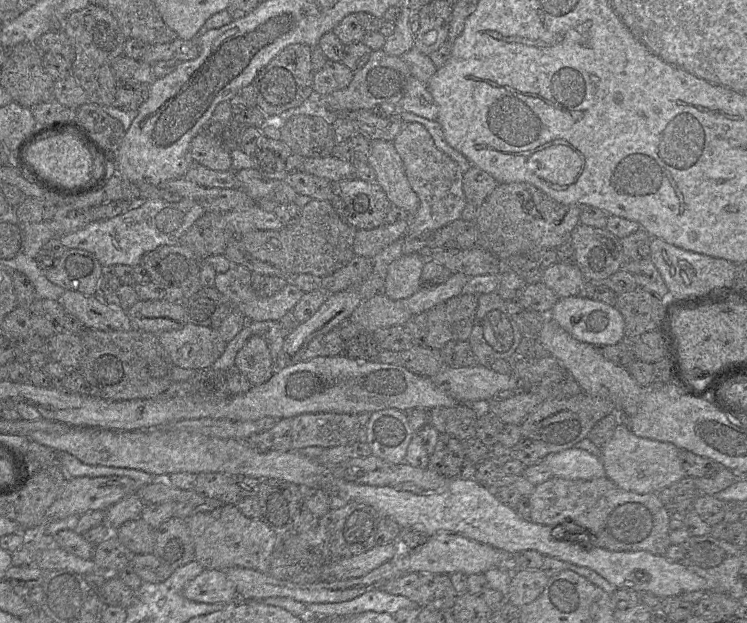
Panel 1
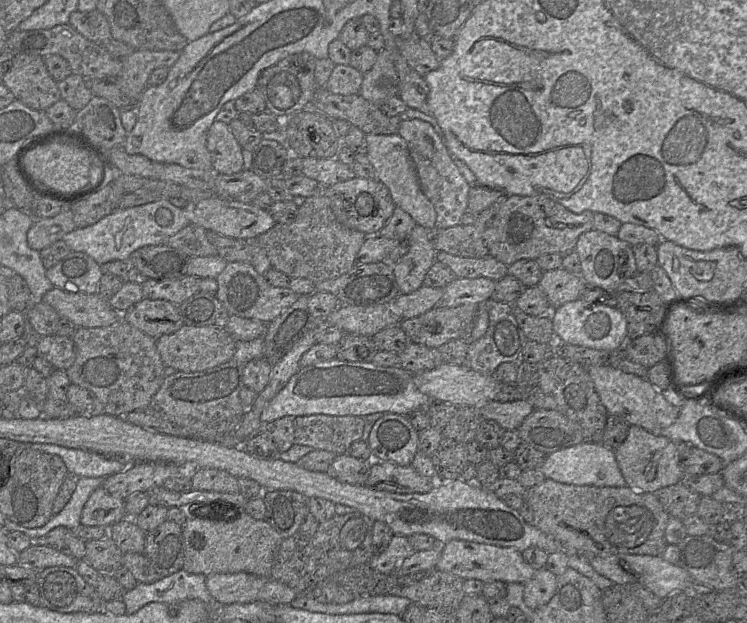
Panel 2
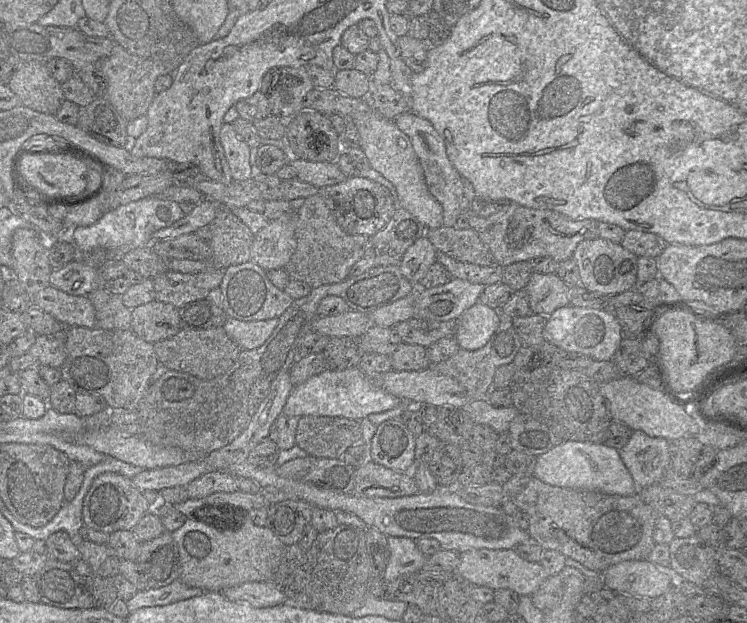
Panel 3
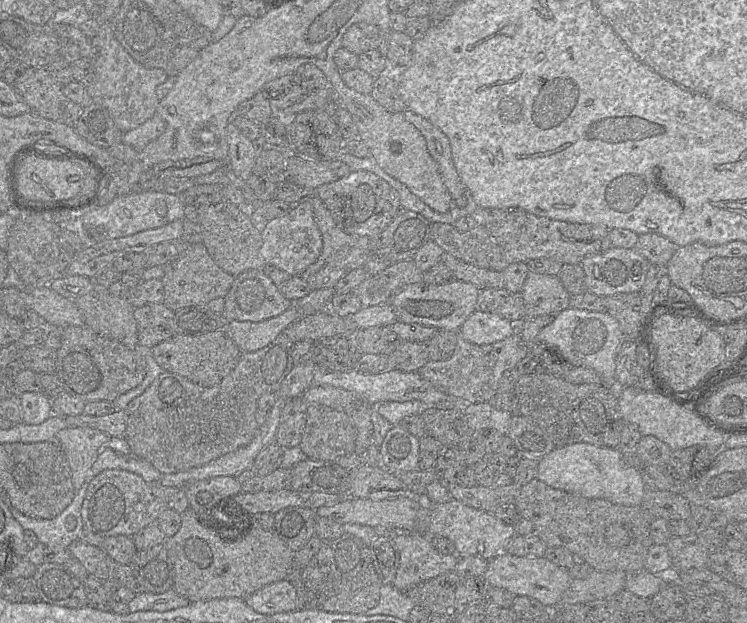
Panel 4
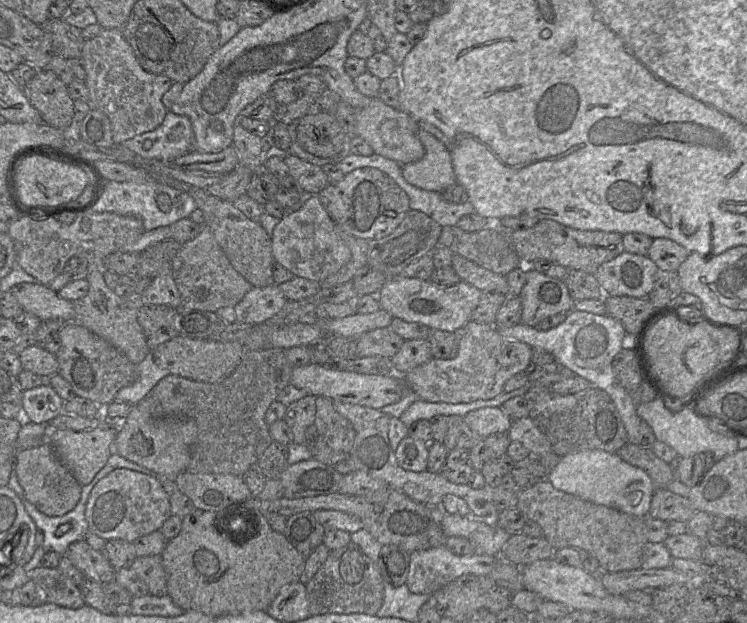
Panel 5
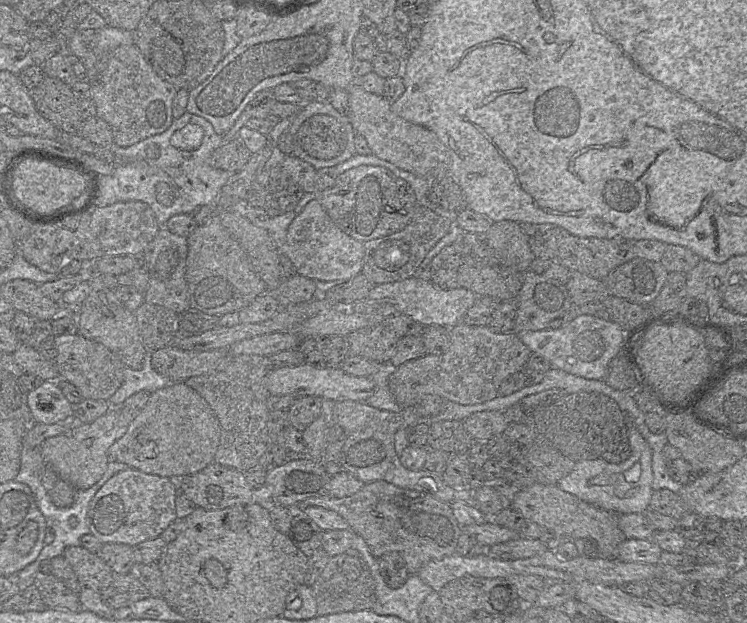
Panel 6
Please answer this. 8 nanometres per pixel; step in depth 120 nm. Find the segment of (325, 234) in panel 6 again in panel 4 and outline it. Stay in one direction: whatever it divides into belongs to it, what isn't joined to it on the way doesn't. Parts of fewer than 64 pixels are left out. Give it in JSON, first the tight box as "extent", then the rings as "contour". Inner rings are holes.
{"extent":[260,198,323,276],"contour":[[[311,198],[284,216],[274,218],[261,227],[260,254],[266,265],[272,265],[290,276],[300,276],[321,254],[323,241],[316,224]]]}

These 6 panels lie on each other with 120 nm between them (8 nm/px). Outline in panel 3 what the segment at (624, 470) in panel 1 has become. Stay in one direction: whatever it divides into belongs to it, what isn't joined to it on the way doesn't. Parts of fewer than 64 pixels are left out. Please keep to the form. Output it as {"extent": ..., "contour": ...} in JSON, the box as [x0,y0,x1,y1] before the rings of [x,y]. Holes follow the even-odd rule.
{"extent":[619,430,670,488],"contour":[[[635,430],[619,453],[638,488],[660,484],[670,470],[669,441],[664,438]]]}

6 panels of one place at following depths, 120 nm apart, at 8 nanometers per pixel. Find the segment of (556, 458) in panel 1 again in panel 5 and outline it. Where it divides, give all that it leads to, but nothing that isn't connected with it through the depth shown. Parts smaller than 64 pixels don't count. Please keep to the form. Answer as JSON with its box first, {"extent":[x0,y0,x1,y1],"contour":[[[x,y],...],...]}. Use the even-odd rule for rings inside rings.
{"extent":[546,449,655,517],"contour":[[[600,449],[583,450],[561,457],[546,479],[560,491],[637,517],[648,516],[655,490],[652,479],[643,469],[625,462],[617,453]]]}

